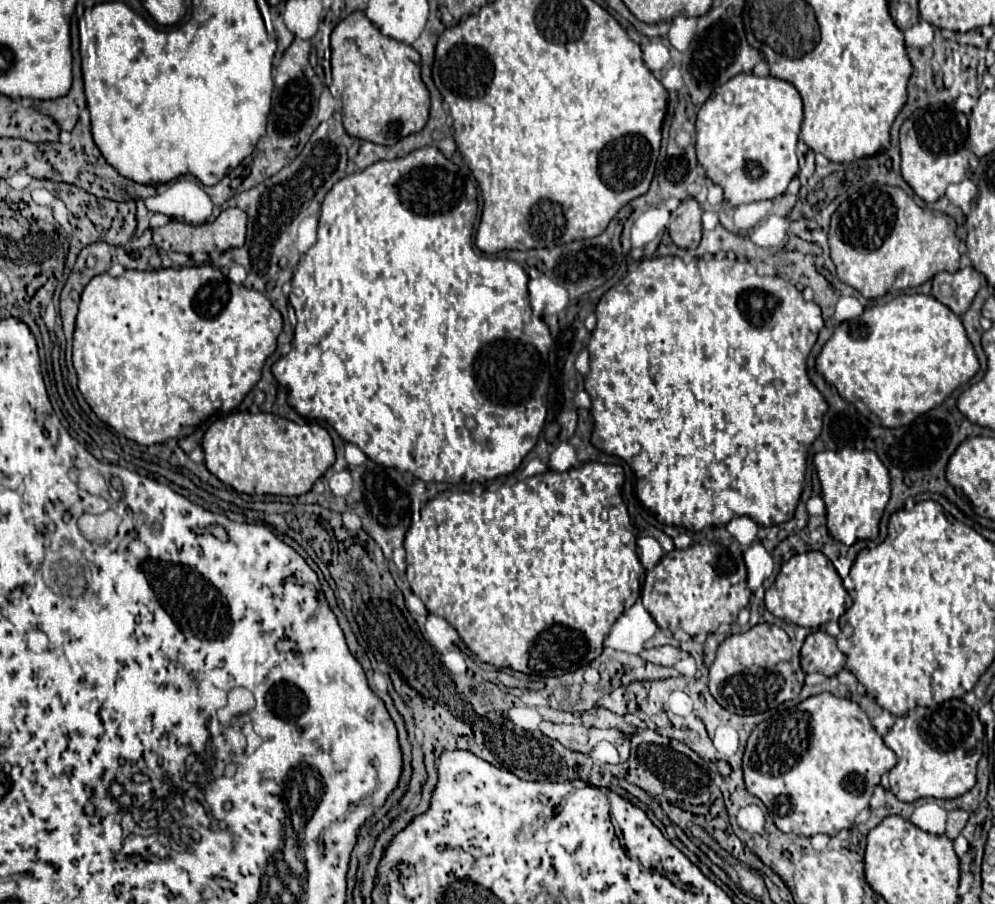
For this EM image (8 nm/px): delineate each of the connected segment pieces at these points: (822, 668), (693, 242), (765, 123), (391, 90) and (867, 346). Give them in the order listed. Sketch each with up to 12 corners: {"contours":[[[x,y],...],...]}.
{"contours":[[[830,634],[804,640],[800,660],[806,674],[836,676],[846,656]],[[684,200],[670,216],[670,238],[696,248],[702,238],[702,208]],[[738,74],[698,112],[698,164],[732,206],[798,174],[802,98]],[[364,12],[332,30],[344,130],[396,144],[428,122],[420,54]],[[904,294],[836,326],[816,370],[898,428],[978,372],[960,318]]]}

